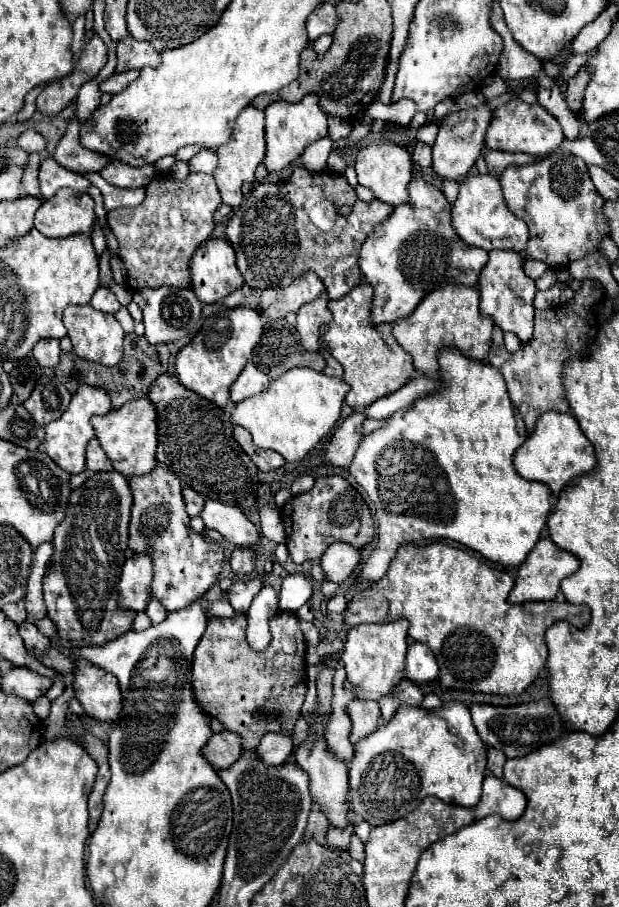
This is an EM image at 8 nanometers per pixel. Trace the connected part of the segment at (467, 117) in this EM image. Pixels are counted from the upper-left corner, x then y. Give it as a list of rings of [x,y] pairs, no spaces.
[[[483,103],[479,107],[467,107],[463,111],[447,115],[441,121],[439,135],[433,145],[433,169],[439,177],[455,179],[455,181],[461,181],[459,177],[467,177],[467,173],[471,171],[471,167],[475,165],[477,157],[485,147],[485,133],[487,133],[491,115],[493,115],[493,109],[487,103]]]

